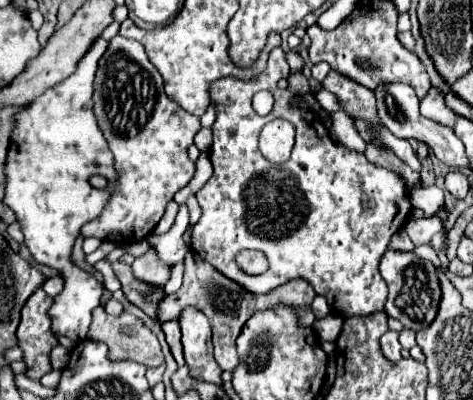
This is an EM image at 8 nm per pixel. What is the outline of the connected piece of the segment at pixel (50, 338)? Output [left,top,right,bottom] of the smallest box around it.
[16,291,58,379]

